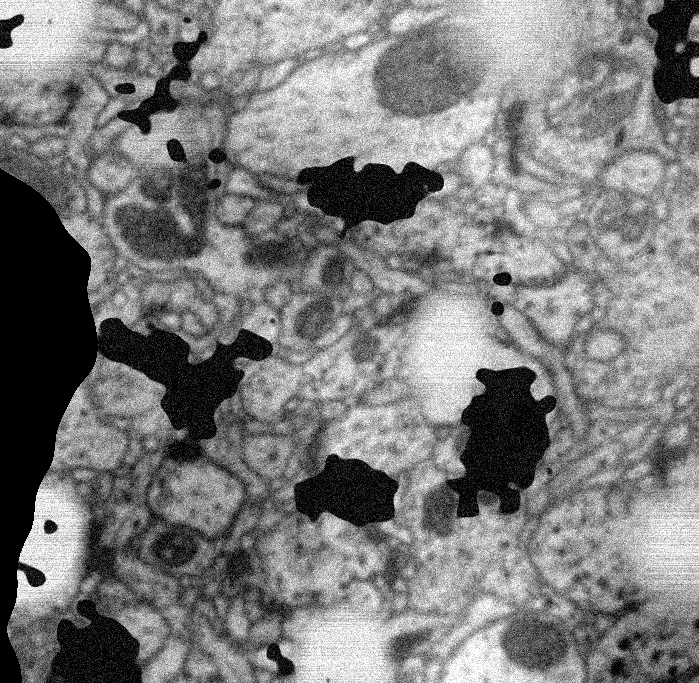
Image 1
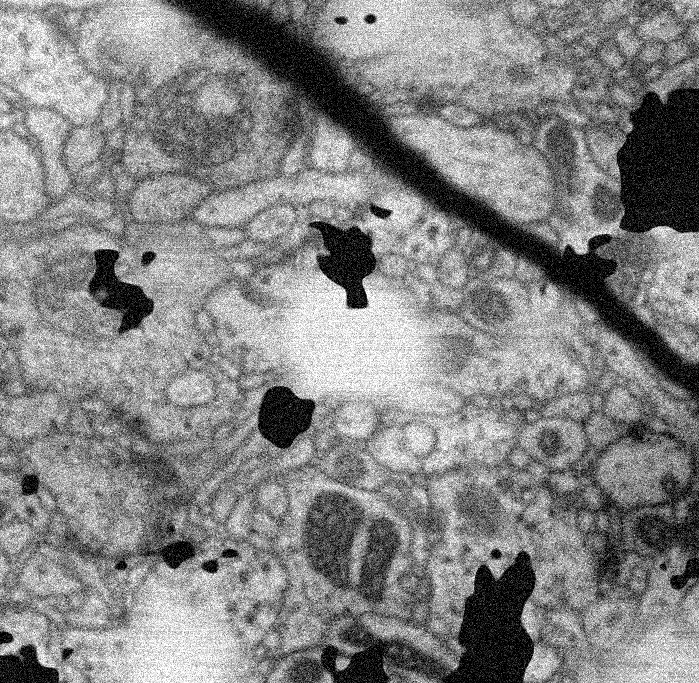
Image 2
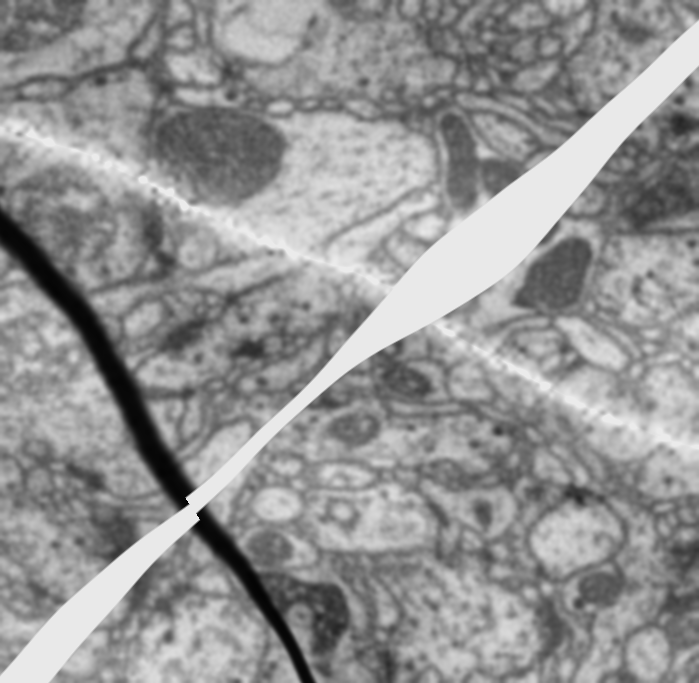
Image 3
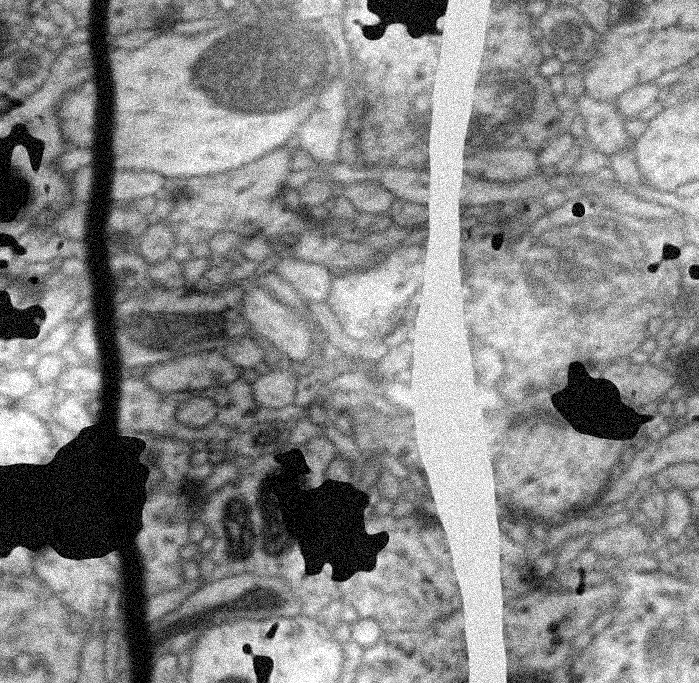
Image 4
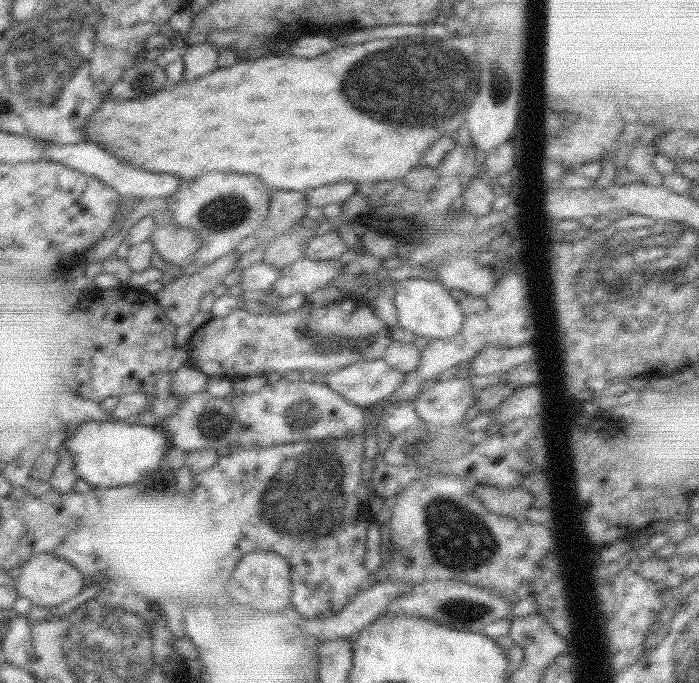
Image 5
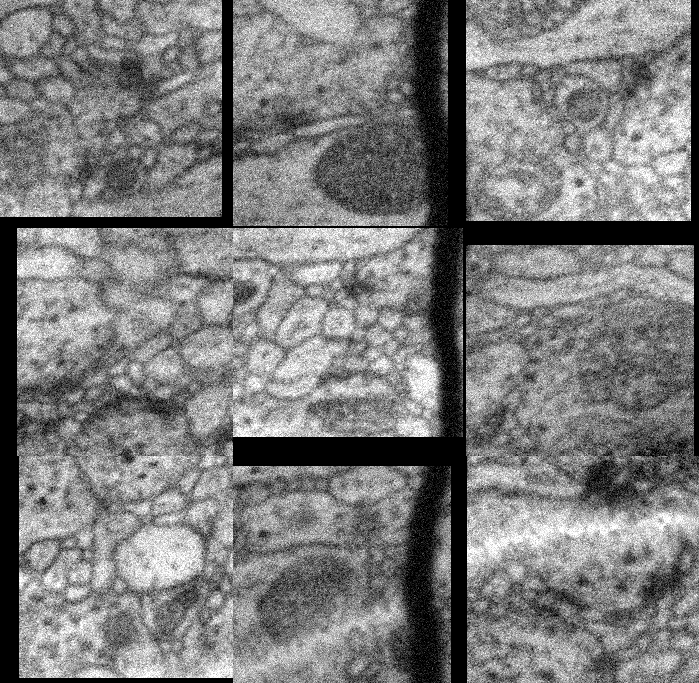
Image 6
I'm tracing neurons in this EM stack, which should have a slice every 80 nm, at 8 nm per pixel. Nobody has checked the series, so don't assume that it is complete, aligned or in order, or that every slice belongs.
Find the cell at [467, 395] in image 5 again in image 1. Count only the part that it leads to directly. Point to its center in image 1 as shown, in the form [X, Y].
[447, 404]

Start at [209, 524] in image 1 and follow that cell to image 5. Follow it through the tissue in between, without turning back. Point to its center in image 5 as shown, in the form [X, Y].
[109, 454]

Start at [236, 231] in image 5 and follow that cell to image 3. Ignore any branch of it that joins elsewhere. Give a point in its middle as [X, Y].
[432, 226]

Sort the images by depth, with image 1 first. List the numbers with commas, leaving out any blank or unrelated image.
1, 3, 2, 4, 6, 5

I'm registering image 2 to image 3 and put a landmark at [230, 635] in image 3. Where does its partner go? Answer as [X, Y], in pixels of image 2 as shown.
[254, 575]

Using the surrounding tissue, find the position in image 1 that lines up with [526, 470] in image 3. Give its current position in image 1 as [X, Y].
[223, 417]

